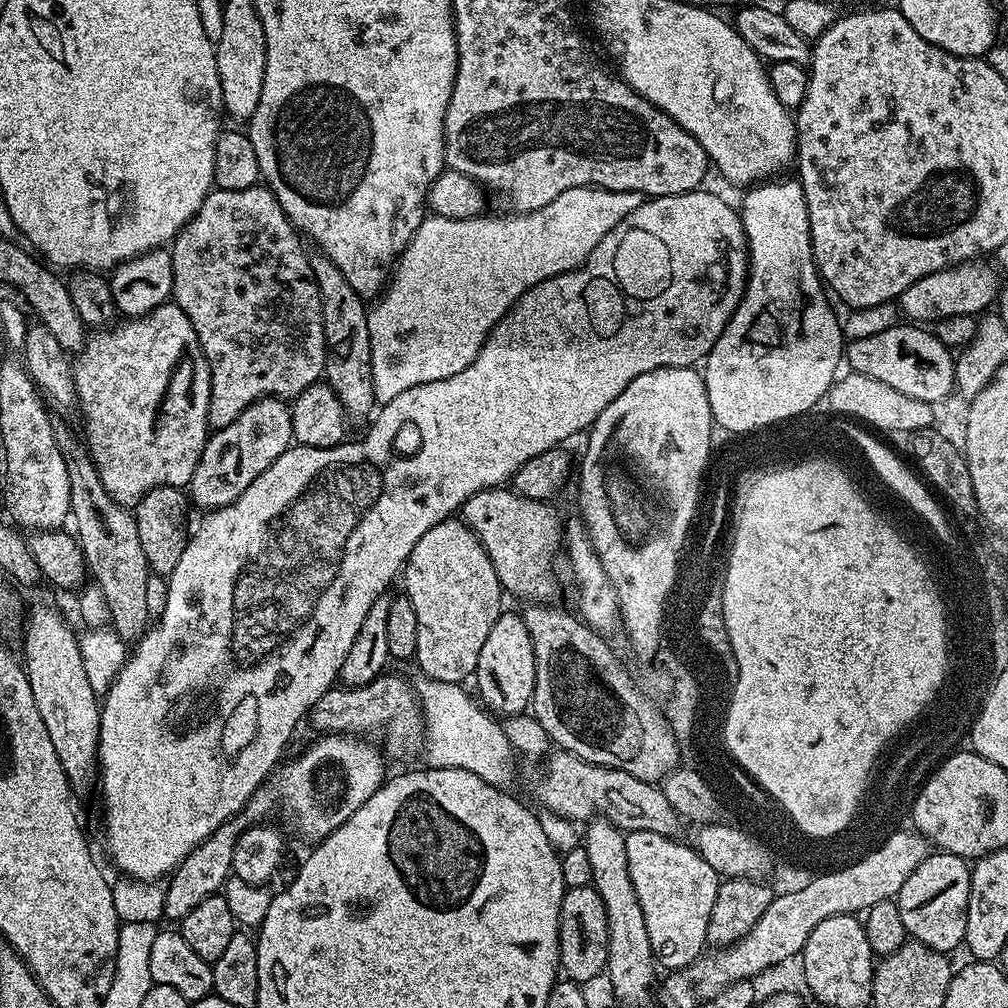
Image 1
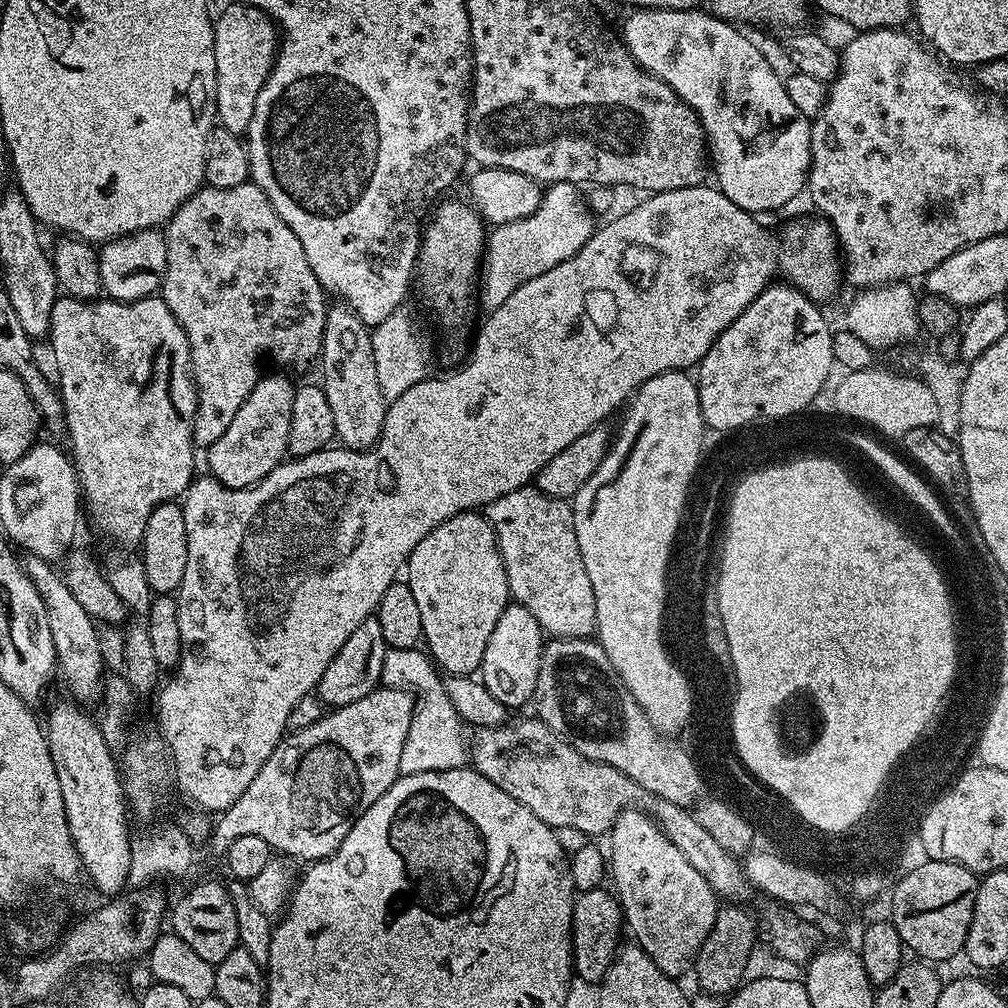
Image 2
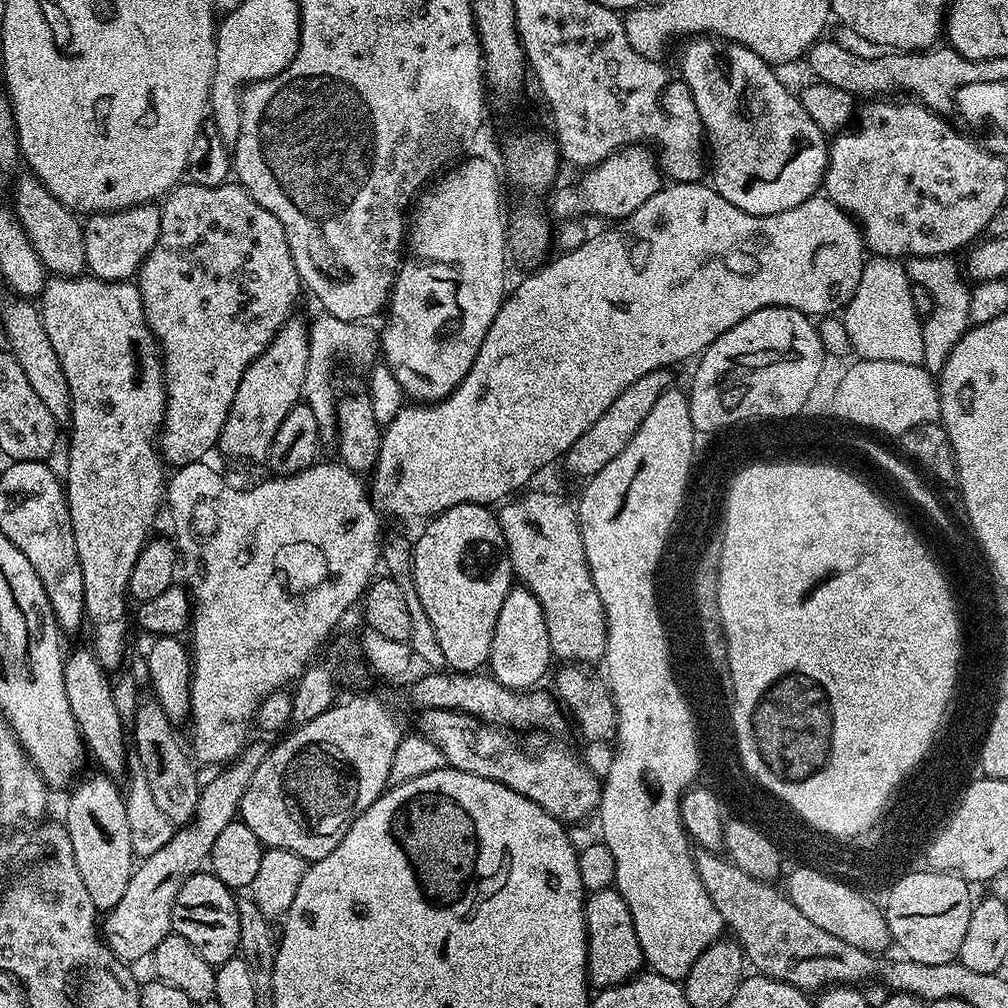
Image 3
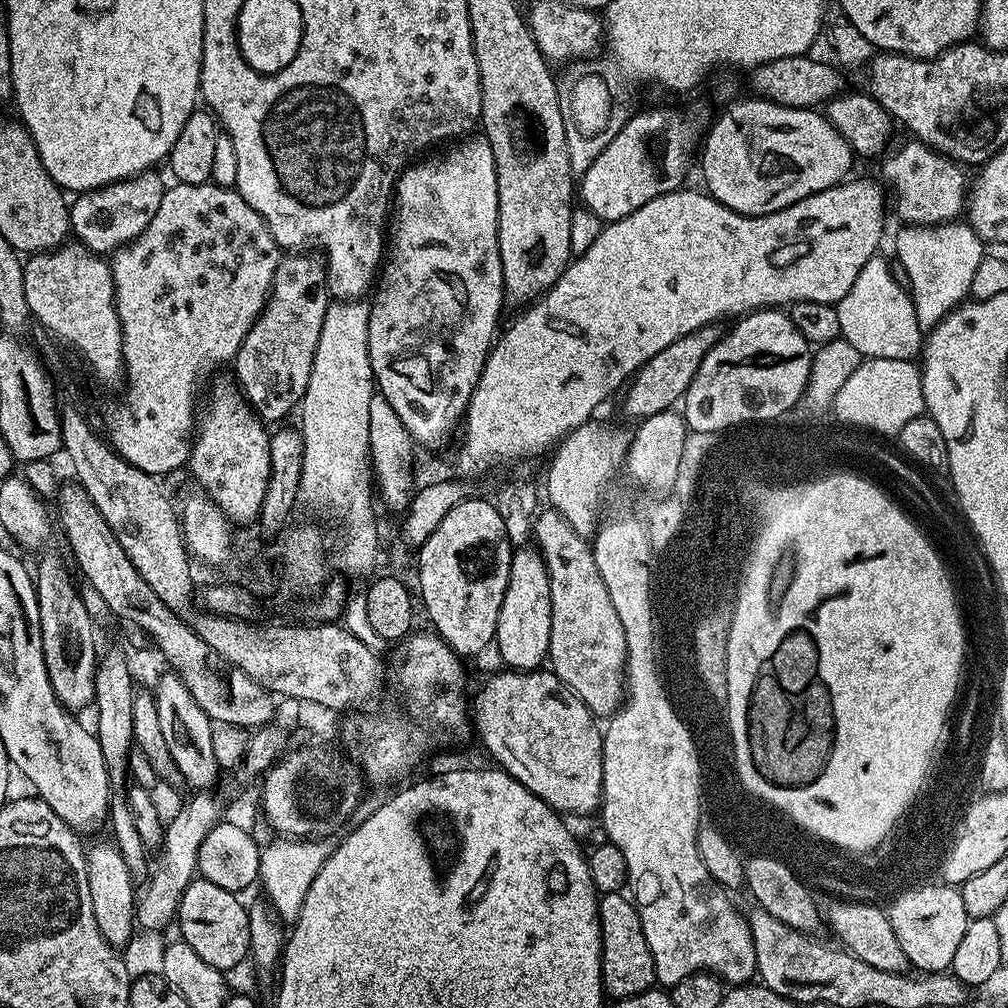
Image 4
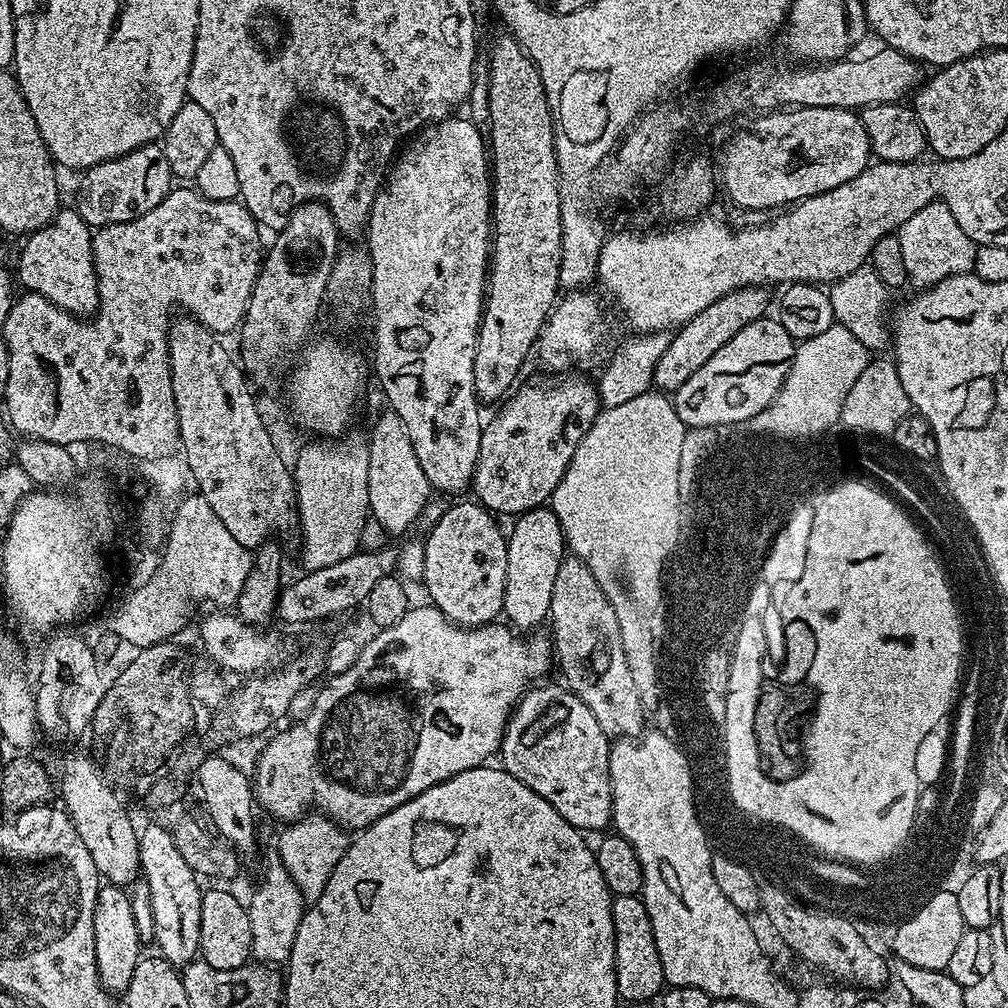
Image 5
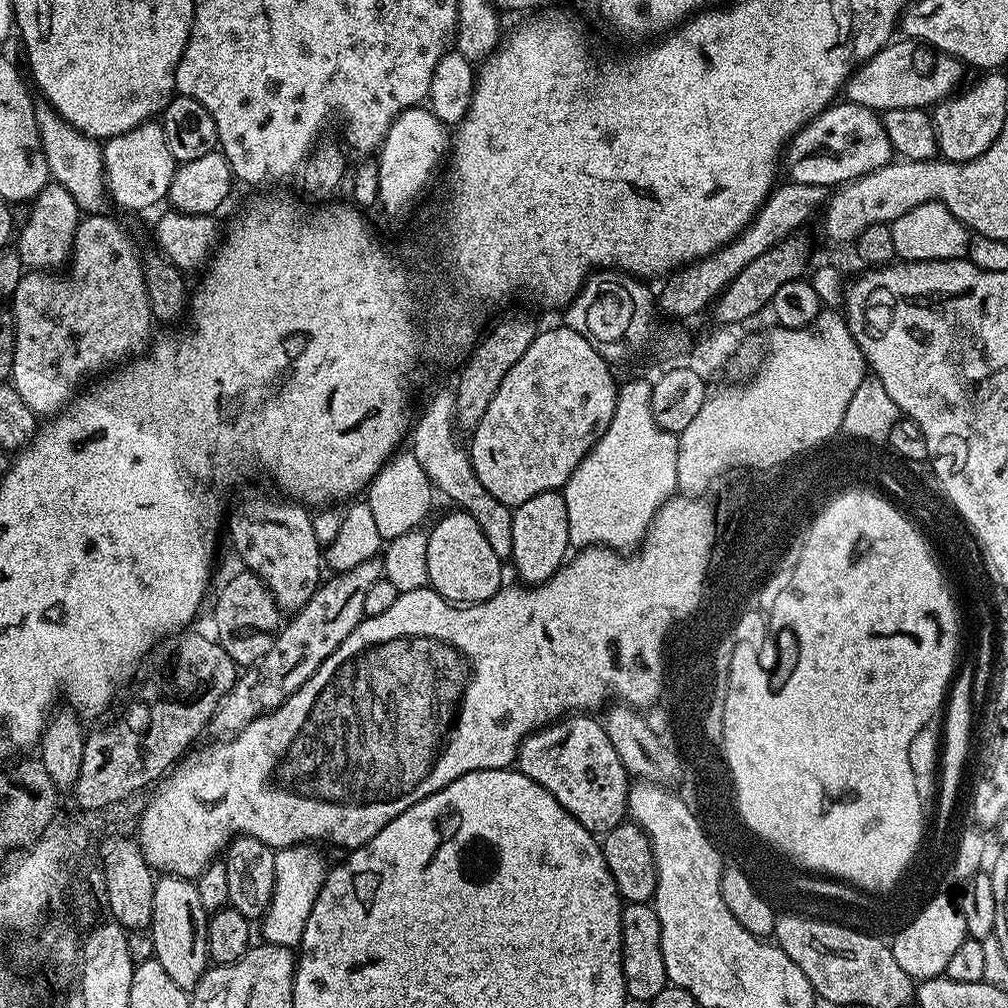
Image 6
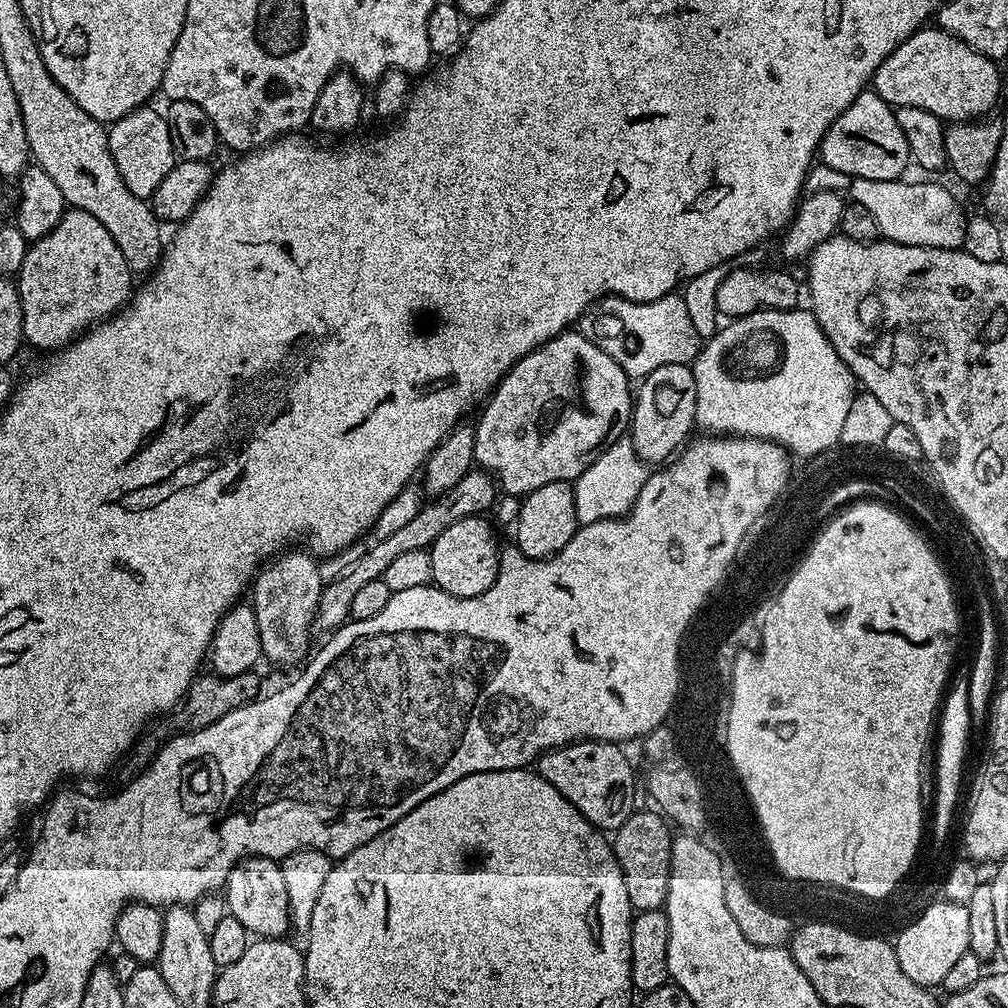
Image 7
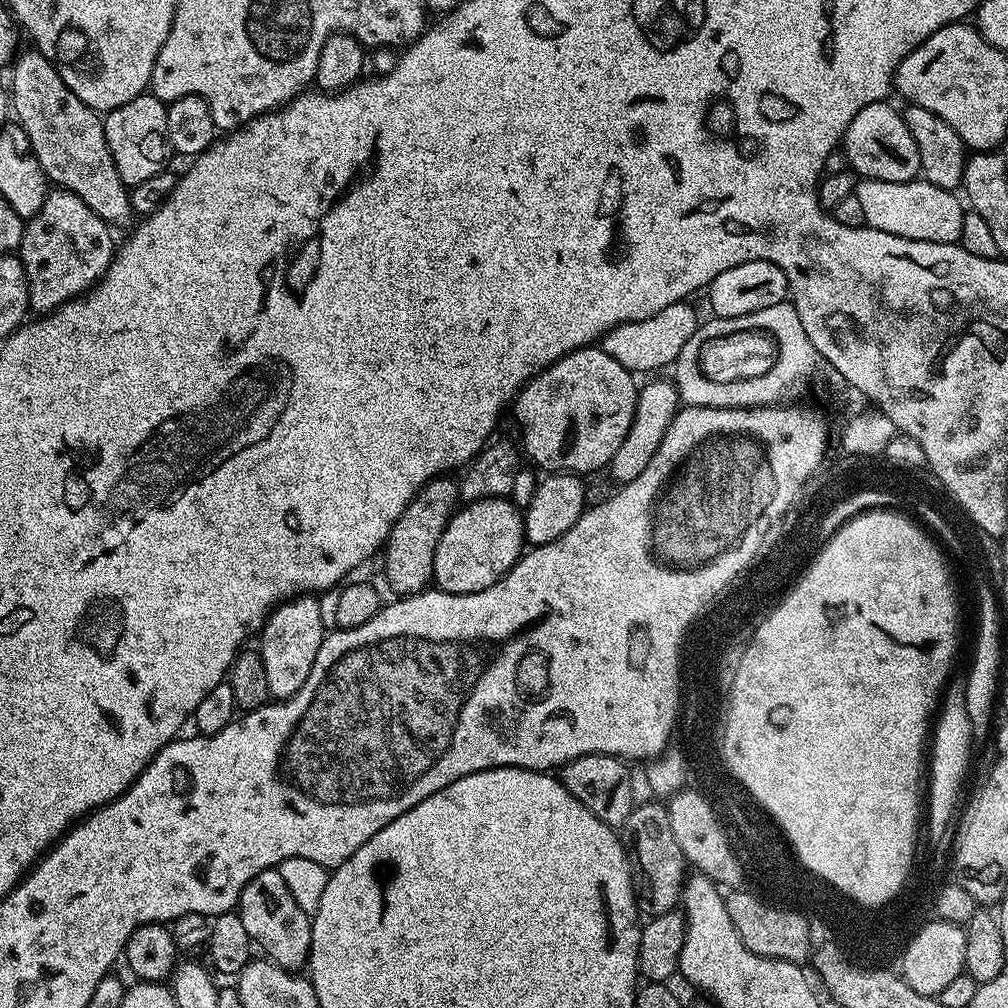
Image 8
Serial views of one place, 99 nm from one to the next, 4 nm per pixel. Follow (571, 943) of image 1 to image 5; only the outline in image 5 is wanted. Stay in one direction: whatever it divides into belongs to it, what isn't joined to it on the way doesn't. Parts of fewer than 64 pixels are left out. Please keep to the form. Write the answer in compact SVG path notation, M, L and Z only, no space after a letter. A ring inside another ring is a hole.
M639 895L618 896L612 902L614 918L614 970L616 971L616 994L621 1001L633 1000L640 1004L643 1000L655 1001L665 991L666 981L662 970L662 958L658 958L658 942L654 942L654 926L650 922L650 914L646 914L646 906Z

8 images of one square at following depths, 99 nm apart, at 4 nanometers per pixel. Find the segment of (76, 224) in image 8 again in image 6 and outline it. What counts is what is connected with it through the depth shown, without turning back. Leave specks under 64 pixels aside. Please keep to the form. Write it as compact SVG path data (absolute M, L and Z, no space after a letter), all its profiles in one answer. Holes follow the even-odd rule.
M88 214L81 219L78 230L74 234L70 263L67 265L66 271L63 274L57 274L52 270L25 271L23 278L18 282L18 290L14 290L14 294L12 295L10 311L14 318L14 326L16 327L14 366L12 367L10 383L12 387L18 390L22 402L26 402L28 409L31 412L35 412L37 417L40 418L51 418L57 412L62 412L64 406L73 400L77 393L81 391L82 385L89 378L95 377L97 374L107 373L109 370L115 369L117 366L131 361L135 357L143 356L149 347L150 337L153 335L151 332L152 324L154 325L154 317L152 307L148 301L148 295L146 294L146 282L144 281L144 266L141 253L136 253L136 244L132 241L131 234L118 221L111 220L108 214Z

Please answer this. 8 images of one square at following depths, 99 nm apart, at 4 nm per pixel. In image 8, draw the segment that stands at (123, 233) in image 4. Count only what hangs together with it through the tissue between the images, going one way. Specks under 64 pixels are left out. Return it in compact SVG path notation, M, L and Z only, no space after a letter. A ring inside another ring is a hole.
M145 94L118 106L103 117L106 142L110 146L114 166L118 166L118 174L124 184L140 184L165 171L167 164L164 163L167 162L168 156L170 157L166 134L167 113L165 101L154 95Z

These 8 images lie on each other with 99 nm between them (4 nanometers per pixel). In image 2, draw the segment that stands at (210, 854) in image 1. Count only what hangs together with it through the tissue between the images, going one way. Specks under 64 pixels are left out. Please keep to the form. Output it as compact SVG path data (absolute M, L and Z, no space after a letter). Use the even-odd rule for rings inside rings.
M381 686L375 688L370 694L366 694L366 698L358 698L358 702L350 702L341 708L332 708L327 714L321 716L318 722L306 726L306 730L298 730L297 732L285 735L284 739L280 741L280 745L270 754L270 758L266 758L262 770L258 770L258 774L254 774L254 782L250 782L250 786L246 786L244 793L232 805L225 808L223 812L215 817L212 826L212 837L206 845L207 851L212 851L214 855L220 858L225 855L228 847L236 839L242 838L243 835L257 835L272 850L275 850L277 853L278 851L285 852L286 855L293 856L296 860L315 862L332 856L338 850L338 846L344 840L344 835L347 834L352 823L370 806L374 806L374 802L378 802L378 798L382 798L382 794L386 794L386 790L390 790L390 786L400 776L402 746L406 742L406 734L410 730L410 722L415 712L416 697L412 695L409 689L399 686Z

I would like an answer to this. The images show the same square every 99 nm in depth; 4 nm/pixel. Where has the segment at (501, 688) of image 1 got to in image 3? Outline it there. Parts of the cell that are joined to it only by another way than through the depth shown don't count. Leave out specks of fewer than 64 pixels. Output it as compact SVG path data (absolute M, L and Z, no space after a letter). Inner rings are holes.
M514 586L498 610L498 622L494 626L494 642L488 655L490 674L502 686L517 690L532 690L553 667L554 653L550 646L550 634L546 630L546 614L540 599L526 586Z

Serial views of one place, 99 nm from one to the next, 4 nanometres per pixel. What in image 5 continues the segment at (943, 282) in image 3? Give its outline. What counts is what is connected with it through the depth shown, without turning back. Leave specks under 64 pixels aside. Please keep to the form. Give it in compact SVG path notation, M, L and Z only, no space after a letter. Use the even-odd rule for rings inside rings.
M943 202L922 206L922 210L918 210L909 223L912 225L912 252L902 252L902 259L907 279L916 283L917 289L930 288L942 282L942 278L972 271L978 245L966 238L962 226L958 226L954 214L950 214Z

